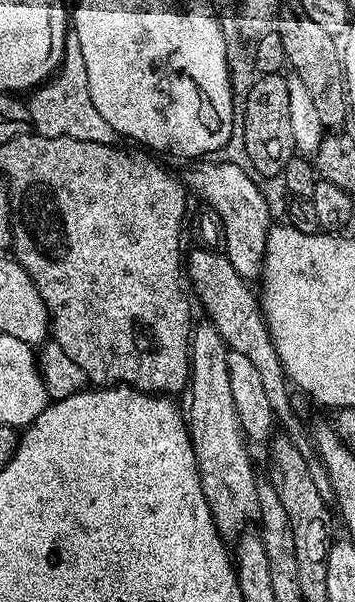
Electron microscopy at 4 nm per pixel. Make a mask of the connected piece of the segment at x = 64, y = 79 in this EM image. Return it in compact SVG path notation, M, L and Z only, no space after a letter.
M68 34L63 46L63 61L57 74L38 89L30 92L26 100L31 125L36 135L45 137L73 137L77 141L97 141L114 144L117 132L97 113L93 97L89 97L89 73L85 73L85 57L81 54L81 41Z

